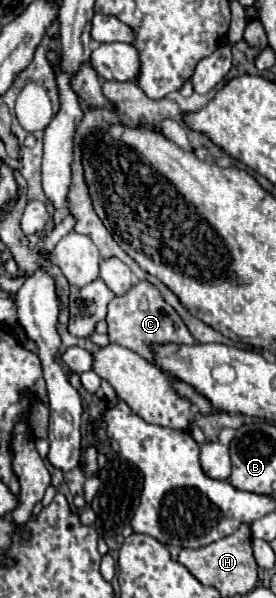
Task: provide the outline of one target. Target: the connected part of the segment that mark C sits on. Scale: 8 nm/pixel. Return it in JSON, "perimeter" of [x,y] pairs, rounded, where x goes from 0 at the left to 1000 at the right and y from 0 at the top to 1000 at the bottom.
{"perimeter":[[[507,470],[457,493],[413,497],[413,503],[391,510],[384,537],[391,537],[399,574],[428,574],[442,580],[478,584],[486,590],[522,597],[536,607],[565,607],[551,604],[551,584],[536,584],[536,577],[609,577],[609,574],[710,577],[703,564],[688,560],[674,543],[652,537],[638,520],[587,500],[580,487],[536,470]]]}

